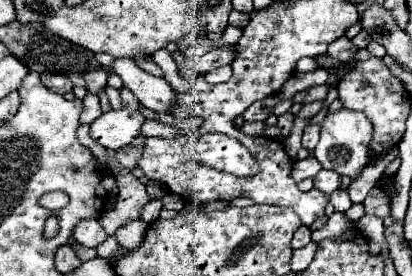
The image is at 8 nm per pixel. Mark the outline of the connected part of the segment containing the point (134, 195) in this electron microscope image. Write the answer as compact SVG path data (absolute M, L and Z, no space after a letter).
M132 174L116 176L116 184L118 184L116 208L112 212L104 212L98 218L107 235L113 235L124 220L140 216L142 208L152 200L146 188L140 184L140 180L134 178Z

